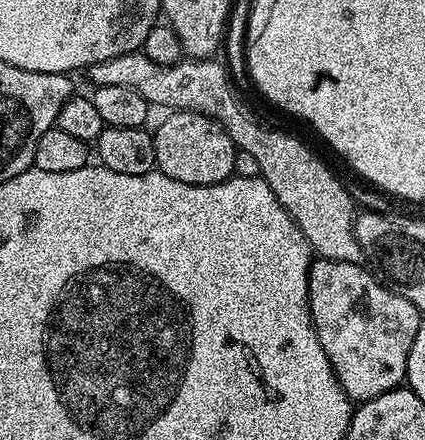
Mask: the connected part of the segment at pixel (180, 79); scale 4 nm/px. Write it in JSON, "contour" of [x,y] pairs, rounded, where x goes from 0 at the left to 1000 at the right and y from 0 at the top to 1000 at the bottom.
{"contour":[[[318,118],[209,152],[207,170],[224,198],[266,191],[311,200],[311,209],[329,209],[355,243],[384,241],[391,255],[440,250],[513,277],[553,334],[591,350],[602,373],[612,373],[612,402],[640,427],[668,482],[678,482],[706,527],[715,527],[732,570],[748,586],[849,598],[852,566],[833,534],[838,459],[826,434],[819,427],[814,434],[812,418],[706,316],[664,295],[614,286],[569,234],[539,164],[504,139],[513,136],[426,136],[381,148],[360,143],[336,118]]]}

